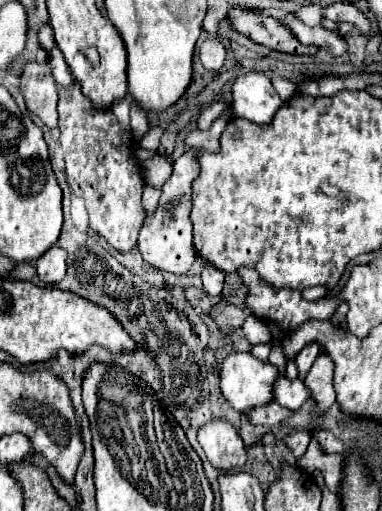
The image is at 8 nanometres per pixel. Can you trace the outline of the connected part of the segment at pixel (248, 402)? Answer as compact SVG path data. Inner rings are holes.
M249 352L227 354L221 370L221 394L227 402L245 412L257 404L267 404L273 400L273 382L279 378L279 372L273 364L253 358Z

